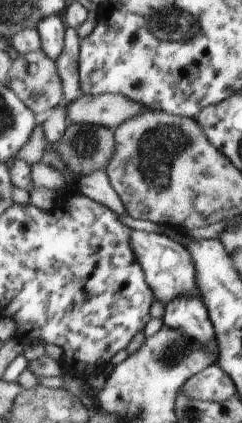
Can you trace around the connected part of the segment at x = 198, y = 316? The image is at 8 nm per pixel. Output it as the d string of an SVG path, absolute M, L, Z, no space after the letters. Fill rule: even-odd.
M181 295L164 308L164 325L192 337L207 349L221 352L208 309L199 295Z

